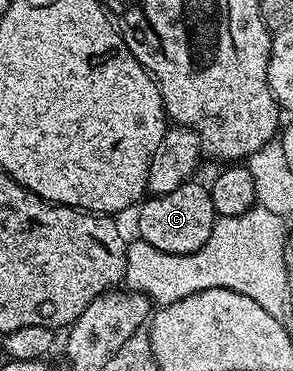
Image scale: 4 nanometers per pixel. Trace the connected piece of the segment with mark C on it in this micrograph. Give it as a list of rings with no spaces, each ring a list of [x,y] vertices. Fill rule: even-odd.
[[[195,179],[187,181],[181,187],[177,187],[177,191],[169,191],[169,195],[148,196],[138,206],[138,236],[142,241],[157,247],[157,251],[177,255],[185,255],[205,247],[215,226],[217,214],[213,207],[210,188],[206,184],[198,185],[197,182]]]

